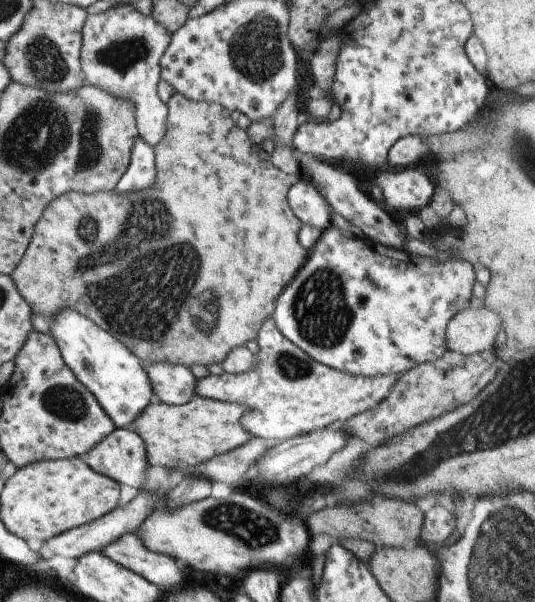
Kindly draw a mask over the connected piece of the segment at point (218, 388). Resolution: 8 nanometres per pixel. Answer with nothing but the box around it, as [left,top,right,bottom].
[194,316,398,443]

